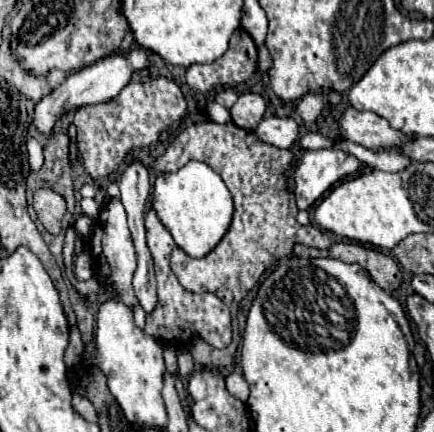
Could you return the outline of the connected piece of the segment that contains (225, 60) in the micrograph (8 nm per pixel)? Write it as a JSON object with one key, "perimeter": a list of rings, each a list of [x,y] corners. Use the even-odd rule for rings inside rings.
{"perimeter":[[[237,29],[229,41],[229,51],[203,67],[213,67],[213,73],[219,73],[219,85],[243,83],[257,71],[257,45],[243,29]]]}

